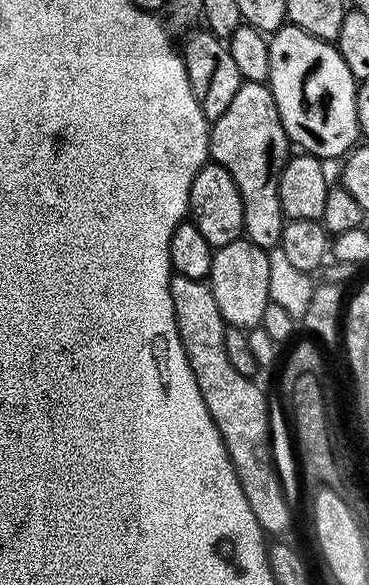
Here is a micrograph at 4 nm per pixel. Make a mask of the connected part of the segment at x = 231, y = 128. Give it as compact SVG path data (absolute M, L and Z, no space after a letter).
M241 81L234 100L230 100L230 108L226 108L226 112L211 123L208 152L211 161L230 172L242 196L243 237L266 251L277 249L286 219L278 200L276 179L290 157L290 143L268 85Z

